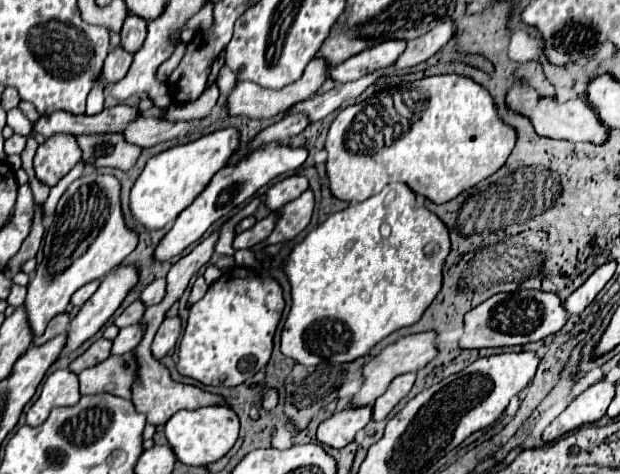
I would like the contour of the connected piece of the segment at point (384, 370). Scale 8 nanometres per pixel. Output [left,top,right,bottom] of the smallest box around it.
[349,331,437,407]

